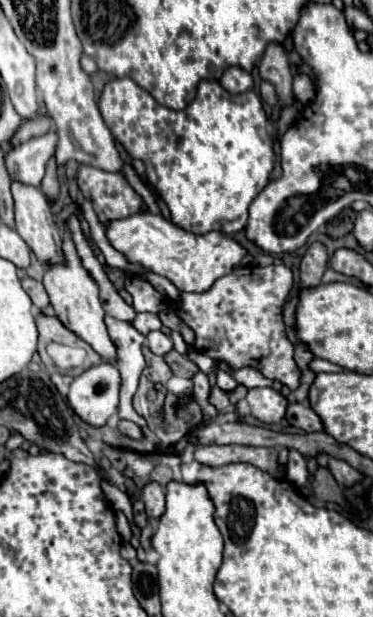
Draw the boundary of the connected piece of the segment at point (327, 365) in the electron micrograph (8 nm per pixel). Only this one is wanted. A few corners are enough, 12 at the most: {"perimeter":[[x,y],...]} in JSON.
{"perimeter":[[312,358],[310,370],[318,372],[338,372],[342,368],[328,360]]}

